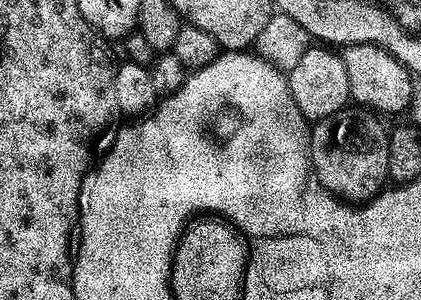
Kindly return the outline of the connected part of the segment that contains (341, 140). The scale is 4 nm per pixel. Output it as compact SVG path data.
M348 105L335 115L318 120L311 127L311 164L315 176L326 191L332 191L340 199L353 204L361 204L374 199L384 190L389 179L389 127L382 123L376 112L358 105Z

